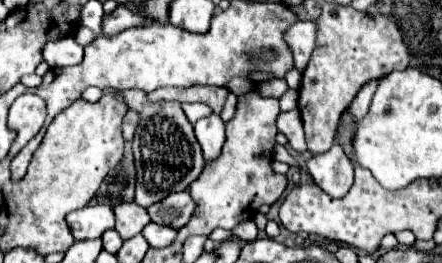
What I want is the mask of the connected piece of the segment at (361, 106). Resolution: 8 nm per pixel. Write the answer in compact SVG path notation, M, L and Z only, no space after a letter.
M371 80L371 82L367 82L367 84L359 90L359 94L355 96L355 100L351 102L349 112L355 116L355 120L357 120L357 122L359 122L359 120L367 114L369 104L371 104L371 100L373 100L373 94L375 94L377 86L379 86L378 80Z

